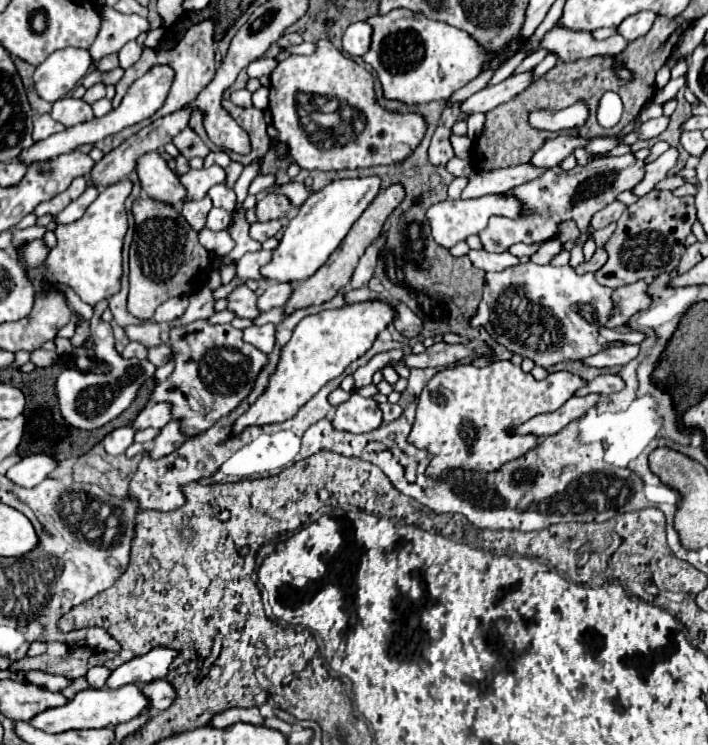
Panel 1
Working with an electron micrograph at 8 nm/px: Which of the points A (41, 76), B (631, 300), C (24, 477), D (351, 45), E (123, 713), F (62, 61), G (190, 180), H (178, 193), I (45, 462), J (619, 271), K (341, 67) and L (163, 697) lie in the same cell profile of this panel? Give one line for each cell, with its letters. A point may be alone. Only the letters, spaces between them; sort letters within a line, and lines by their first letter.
A F
B
C I
D
E
G
H
J
K
L

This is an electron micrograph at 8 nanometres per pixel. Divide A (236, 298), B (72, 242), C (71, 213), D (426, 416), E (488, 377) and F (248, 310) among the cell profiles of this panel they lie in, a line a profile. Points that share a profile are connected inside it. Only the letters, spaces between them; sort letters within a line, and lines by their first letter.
A F
B
C
D E

